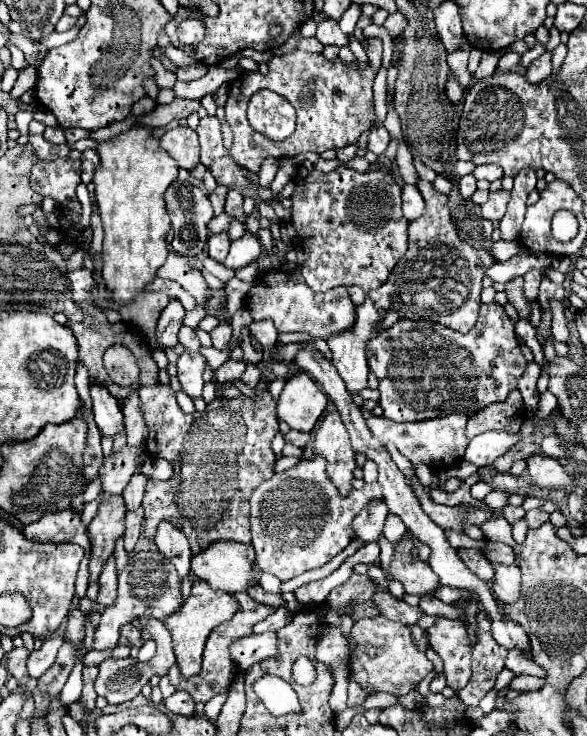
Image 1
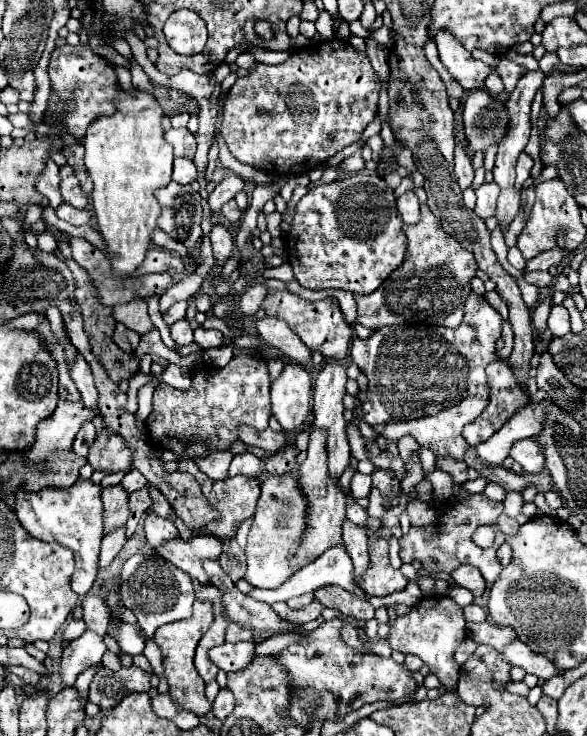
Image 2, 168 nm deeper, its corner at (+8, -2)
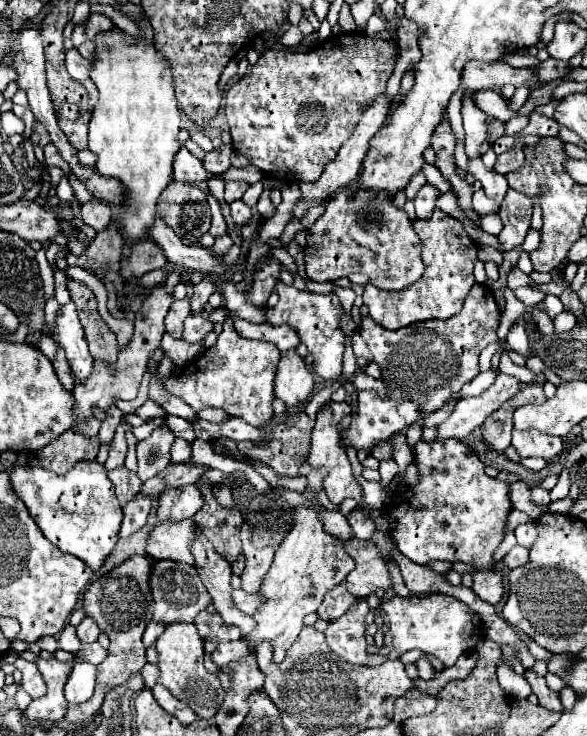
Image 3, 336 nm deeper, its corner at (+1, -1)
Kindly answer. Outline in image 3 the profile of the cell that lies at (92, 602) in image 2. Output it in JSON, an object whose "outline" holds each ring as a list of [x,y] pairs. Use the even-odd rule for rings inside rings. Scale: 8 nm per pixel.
{"outline":[[[84,617],[84,621],[76,627],[76,633],[82,639],[82,643],[92,643],[92,641],[98,639],[98,635],[102,631],[100,631],[100,627],[96,625],[96,621],[92,617]]]}

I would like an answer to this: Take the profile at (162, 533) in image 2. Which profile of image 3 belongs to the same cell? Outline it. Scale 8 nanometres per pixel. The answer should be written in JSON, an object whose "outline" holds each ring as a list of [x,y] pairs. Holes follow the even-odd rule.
{"outline":[[[196,485],[172,487],[160,495],[158,505],[158,521],[182,521],[194,517],[194,513],[202,507],[202,493]]]}

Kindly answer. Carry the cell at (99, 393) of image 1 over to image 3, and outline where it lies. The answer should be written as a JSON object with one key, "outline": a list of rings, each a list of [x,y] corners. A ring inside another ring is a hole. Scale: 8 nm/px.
{"outline":[[[66,303],[60,307],[56,317],[56,341],[66,351],[68,363],[72,367],[74,377],[80,383],[86,383],[94,369],[94,359],[88,351],[88,343],[84,337],[84,329],[78,321],[78,313],[74,303]]]}

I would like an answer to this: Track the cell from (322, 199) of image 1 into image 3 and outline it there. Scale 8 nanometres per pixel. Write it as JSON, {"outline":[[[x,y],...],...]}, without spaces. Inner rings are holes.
{"outline":[[[340,189],[326,203],[326,211],[316,219],[316,223],[308,229],[306,247],[304,247],[304,263],[306,277],[316,283],[338,281],[340,277],[348,277],[352,273],[368,275],[368,283],[384,289],[384,291],[402,291],[414,279],[418,279],[424,271],[420,261],[420,239],[412,227],[404,209],[398,209],[394,199],[386,191],[370,191],[370,189]]]}

